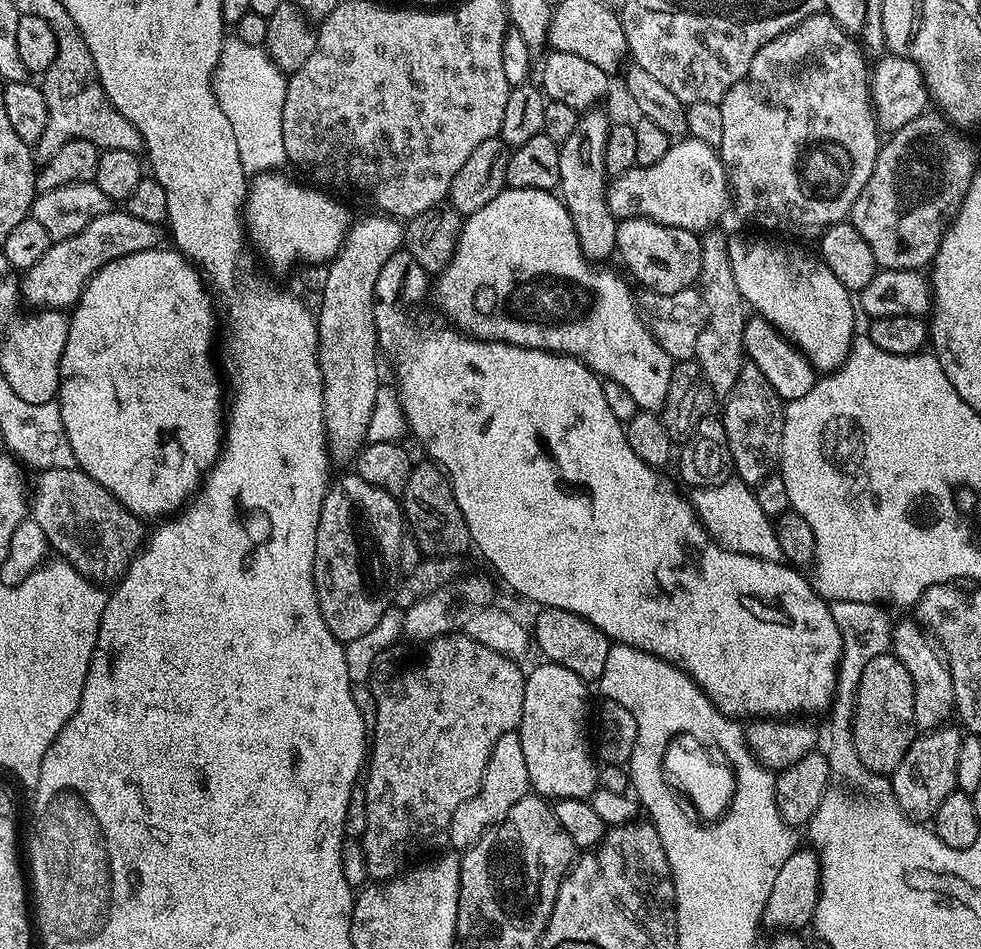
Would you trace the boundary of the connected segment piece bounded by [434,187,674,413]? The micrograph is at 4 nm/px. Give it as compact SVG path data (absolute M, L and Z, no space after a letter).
M505 187L504 191L498 194L498 198L494 198L494 202L482 206L482 210L478 210L473 216L463 221L460 241L454 250L454 258L450 258L447 266L435 277L434 300L436 296L441 310L453 320L449 321L459 331L478 340L496 340L499 344L517 344L523 348L538 348L547 352L559 352L566 356L573 356L575 360L581 360L597 376L604 380L618 382L618 386L624 386L626 390L630 390L630 398L634 398L637 409L659 413L666 402L666 390L670 390L670 374L674 362L666 354L666 350L662 350L659 342L652 337L652 332L648 329L645 317L638 307L638 296L632 293L633 285L627 279L624 281L618 273L611 272L610 269L604 267L608 266L596 267L584 256L579 246L572 215L568 213L568 207L555 191L543 192L529 188Z

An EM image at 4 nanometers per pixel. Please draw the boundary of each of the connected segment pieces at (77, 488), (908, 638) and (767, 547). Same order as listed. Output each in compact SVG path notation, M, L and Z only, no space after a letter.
M78 466L66 470L46 470L37 477L36 489L33 492L31 489L30 492L30 519L42 526L42 534L46 534L51 551L95 584L108 586L119 581L132 565L136 553L143 549L146 528L144 532L140 525L143 524L141 517L121 506L118 498L114 498L114 494L106 490L106 486L94 482L94 478L90 478L90 474L86 474Z
M897 619L892 629L891 651L900 659L902 666L910 670L910 678L914 682L914 722L917 729L925 733L947 725L956 711L954 682L950 678L947 659L933 637L915 619Z
M739 478L727 480L718 486L691 489L690 503L697 520L712 535L712 539L717 540L724 548L738 554L750 554L754 558L762 558L775 564L784 560L782 546L778 546L773 517L768 516L766 510L762 510L762 506L758 506L755 491Z

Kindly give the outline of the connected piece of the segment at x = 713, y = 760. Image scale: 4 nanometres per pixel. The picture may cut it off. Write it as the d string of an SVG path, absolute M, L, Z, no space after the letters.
M698 726L678 730L668 736L660 758L660 774L666 790L670 792L672 800L682 808L682 814L686 814L686 818L696 818L698 814L705 816L708 821L716 820L726 814L726 806L736 808L732 789L734 782L738 782L736 762L718 742L698 740Z

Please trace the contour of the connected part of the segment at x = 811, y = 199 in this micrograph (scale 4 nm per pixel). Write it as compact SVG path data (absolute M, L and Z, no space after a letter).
M821 14L806 18L790 30L778 34L778 38L766 42L766 46L762 46L758 54L754 54L754 62L750 62L750 70L746 70L744 77L734 82L734 86L730 86L730 90L721 98L719 106L722 110L722 142L718 151L720 161L724 164L724 173L728 176L730 200L734 205L734 212L736 208L737 214L742 219L749 220L750 223L757 224L760 228L769 228L772 231L769 233L772 234L793 232L796 236L816 238L823 234L831 224L841 223L851 213L858 194L862 194L862 186L866 186L874 170L876 155L880 153L882 143L876 113L873 112L870 101L870 70L866 64L864 66L865 53L861 45L857 41L856 45L852 40L855 39L841 30L832 16Z

